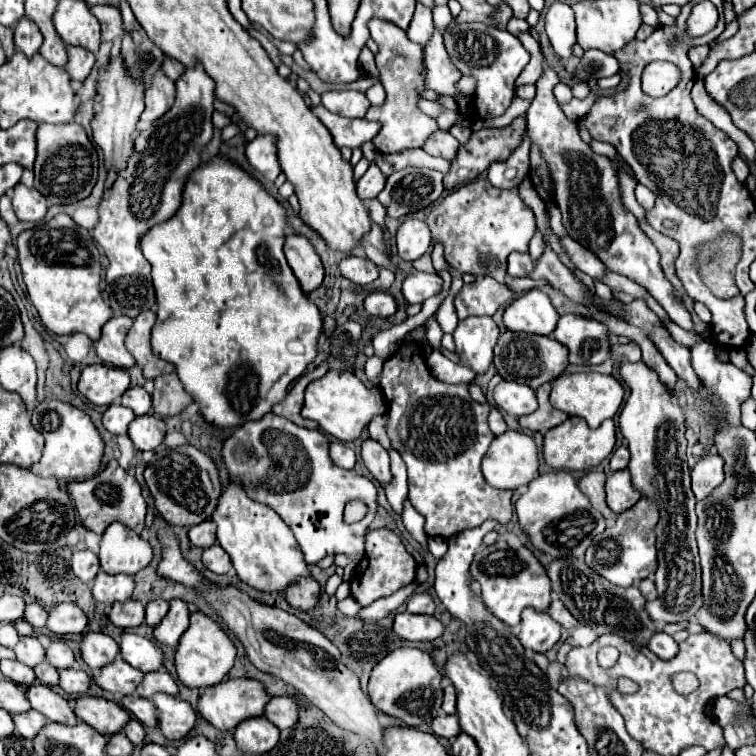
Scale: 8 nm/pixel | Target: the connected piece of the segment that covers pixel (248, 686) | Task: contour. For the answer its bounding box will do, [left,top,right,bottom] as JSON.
[198,677,272,733]

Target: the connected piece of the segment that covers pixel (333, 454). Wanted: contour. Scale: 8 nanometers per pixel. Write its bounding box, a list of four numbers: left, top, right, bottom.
[330,441,356,469]

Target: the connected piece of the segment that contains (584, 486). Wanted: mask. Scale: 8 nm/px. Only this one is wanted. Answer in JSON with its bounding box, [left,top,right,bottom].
[580,471,616,519]

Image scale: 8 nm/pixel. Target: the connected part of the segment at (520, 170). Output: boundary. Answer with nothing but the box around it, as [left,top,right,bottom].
[488,131,530,189]

